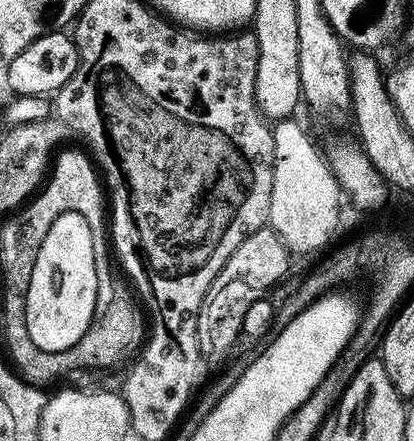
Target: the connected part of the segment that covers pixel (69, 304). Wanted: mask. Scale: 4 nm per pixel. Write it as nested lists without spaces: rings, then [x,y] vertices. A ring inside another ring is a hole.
[[[97,251],[91,254],[38,254],[38,260],[30,276],[30,288],[26,296],[25,322],[30,340],[46,353],[62,353],[82,339],[89,325],[96,318],[96,295],[101,293],[100,278],[96,275]]]

